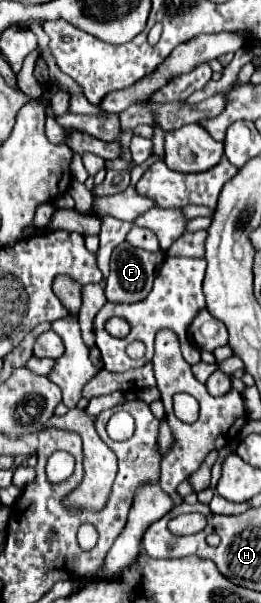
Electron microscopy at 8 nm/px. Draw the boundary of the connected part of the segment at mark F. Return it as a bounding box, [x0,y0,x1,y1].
[105,245,163,303]

